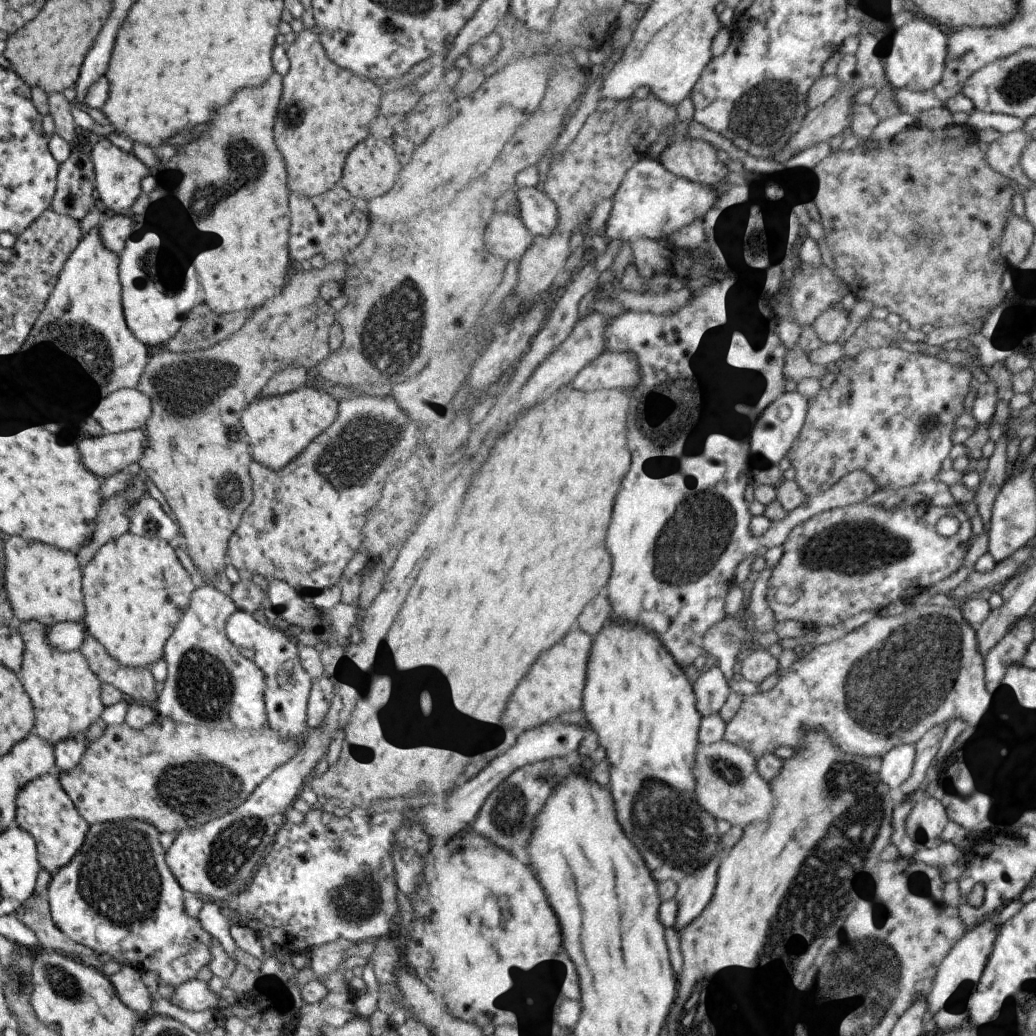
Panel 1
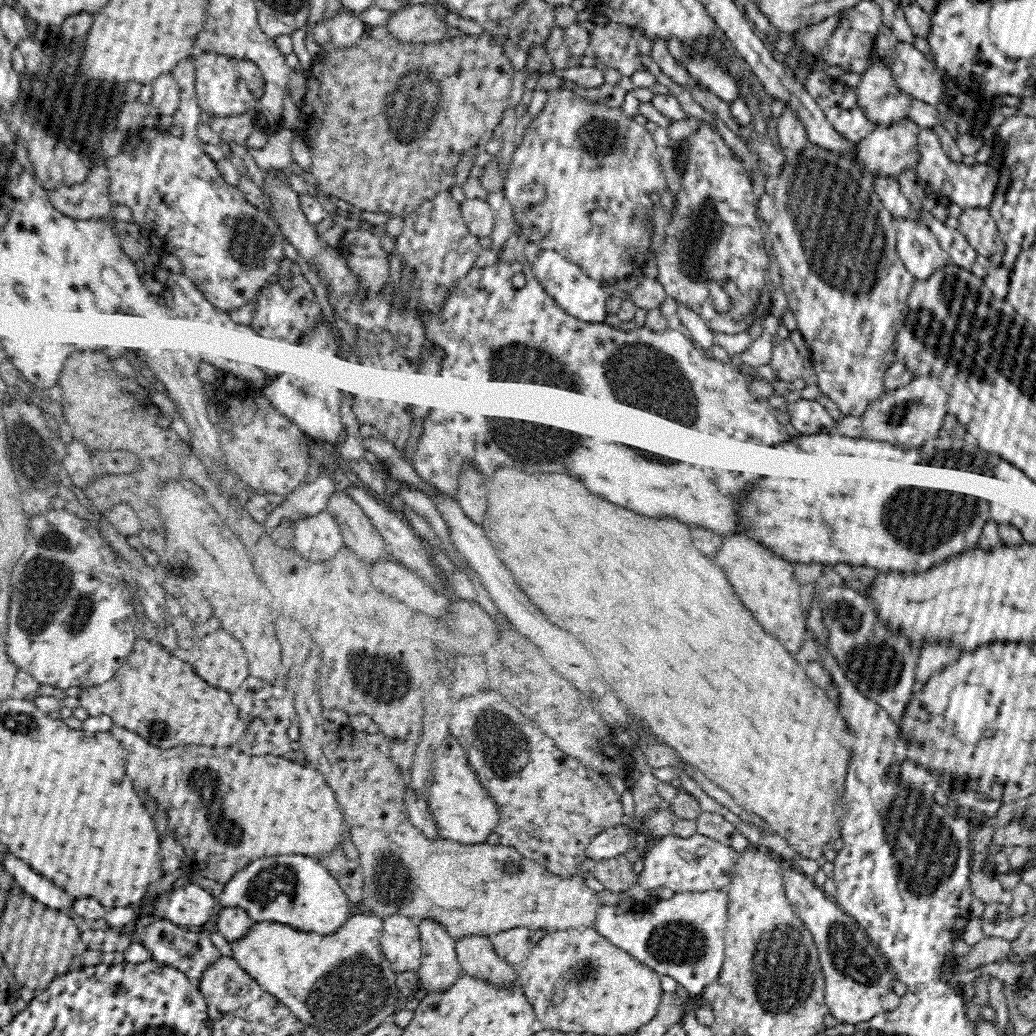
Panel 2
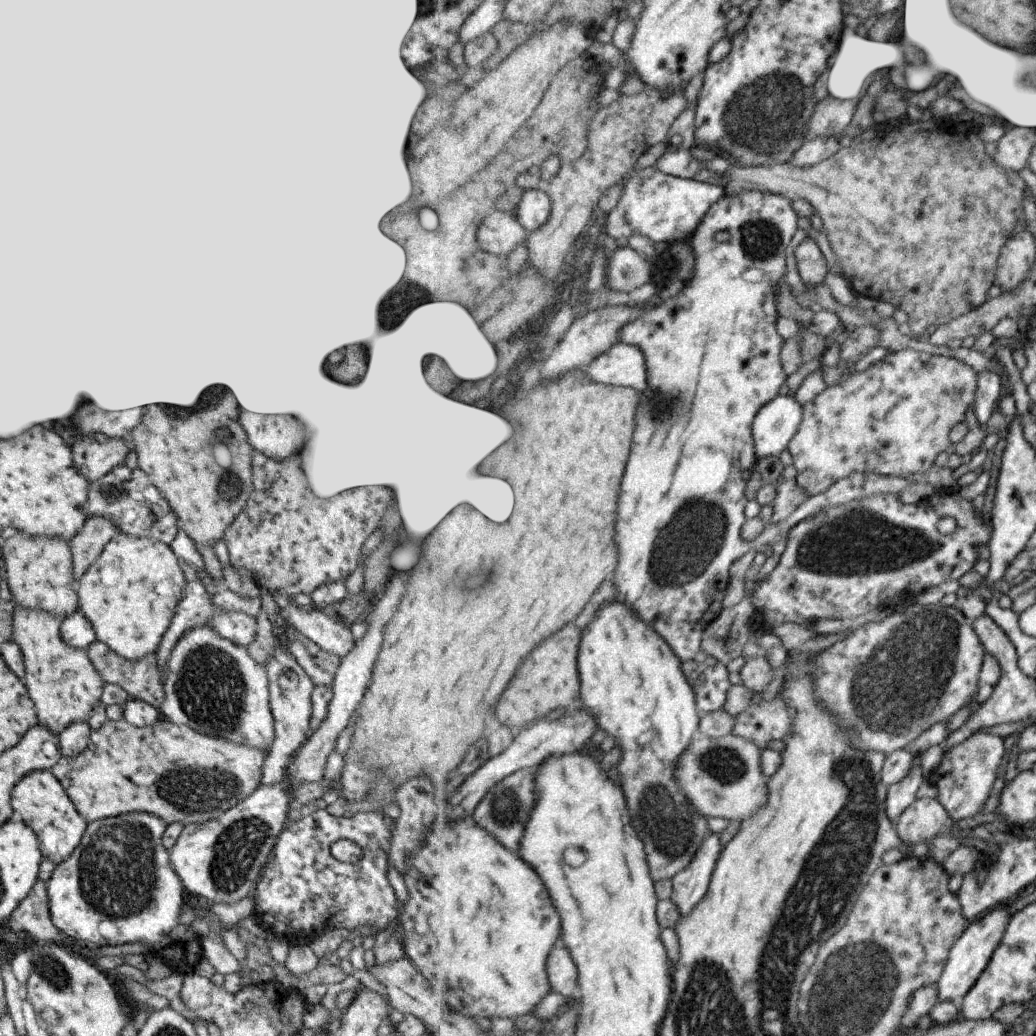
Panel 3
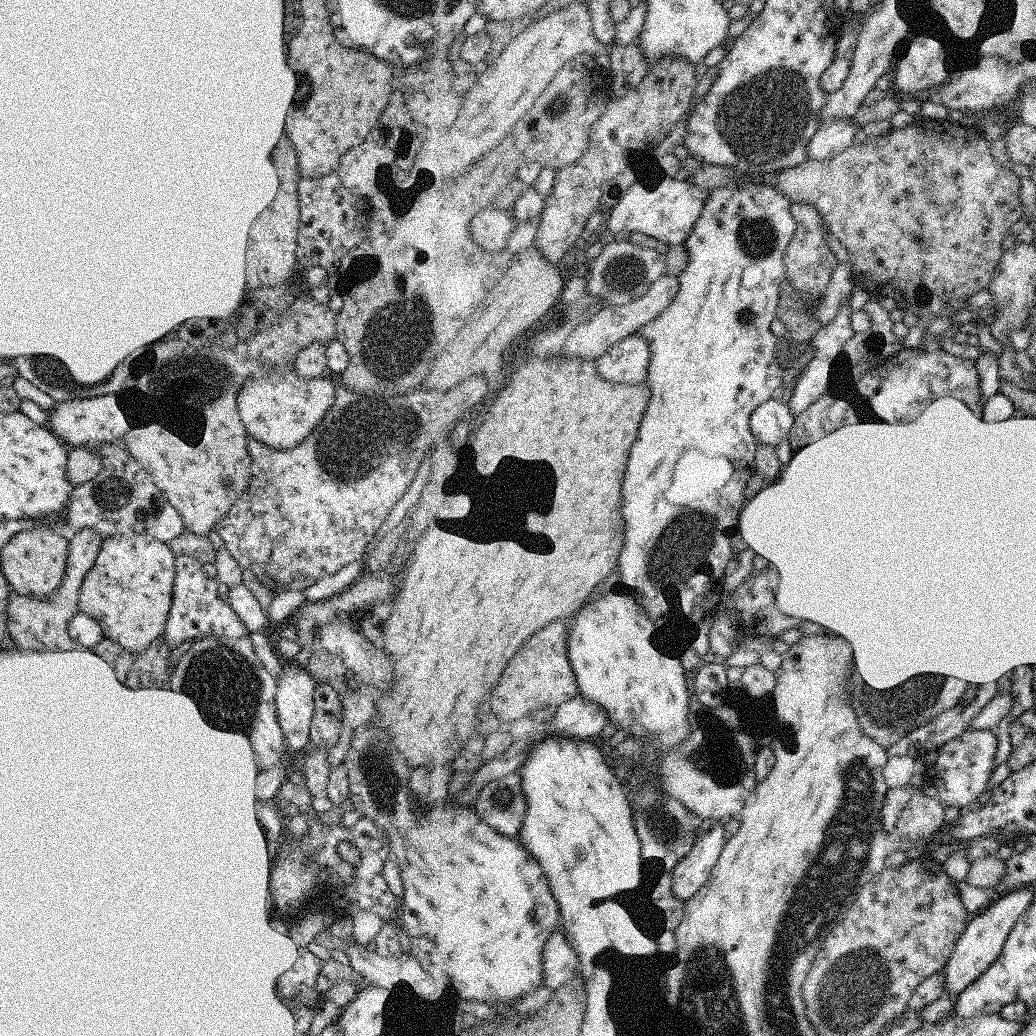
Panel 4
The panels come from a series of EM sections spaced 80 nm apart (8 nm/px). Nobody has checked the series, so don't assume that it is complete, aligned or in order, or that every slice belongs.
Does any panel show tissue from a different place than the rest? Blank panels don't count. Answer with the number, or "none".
none

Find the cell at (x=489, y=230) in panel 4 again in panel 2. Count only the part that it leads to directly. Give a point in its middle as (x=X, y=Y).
(x=316, y=537)

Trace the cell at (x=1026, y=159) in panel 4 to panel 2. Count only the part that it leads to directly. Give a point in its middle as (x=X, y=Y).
(x=346, y=26)

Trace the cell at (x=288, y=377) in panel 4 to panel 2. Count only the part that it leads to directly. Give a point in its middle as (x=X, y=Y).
(x=465, y=815)

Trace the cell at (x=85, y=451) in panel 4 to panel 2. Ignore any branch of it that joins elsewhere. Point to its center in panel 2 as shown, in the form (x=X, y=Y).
(x=438, y=968)

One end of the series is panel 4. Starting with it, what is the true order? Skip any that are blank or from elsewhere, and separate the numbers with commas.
4, 3, 1, 2

